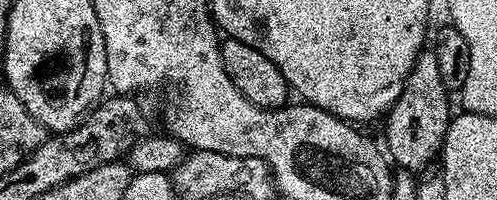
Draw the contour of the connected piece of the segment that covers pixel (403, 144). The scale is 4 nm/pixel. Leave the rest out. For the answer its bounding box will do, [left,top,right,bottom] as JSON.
[385,49,452,172]

